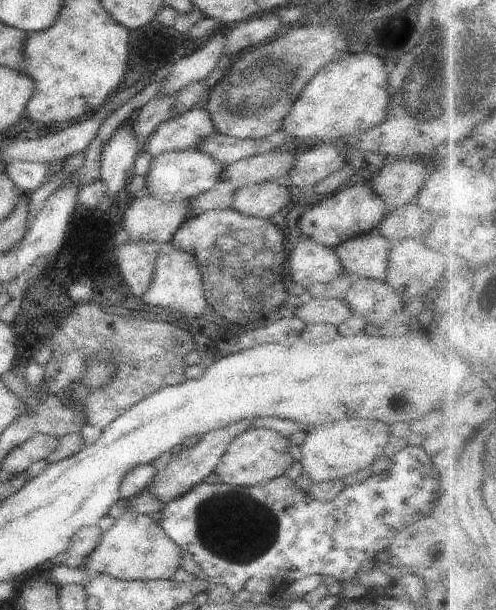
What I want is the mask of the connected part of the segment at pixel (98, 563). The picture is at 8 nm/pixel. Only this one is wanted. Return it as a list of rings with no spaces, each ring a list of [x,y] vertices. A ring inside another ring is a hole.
[[[128,509],[112,528],[103,532],[102,540],[84,562],[84,570],[90,574],[103,573],[128,581],[168,580],[181,568],[182,556],[182,548],[168,538],[150,515],[137,514]]]

